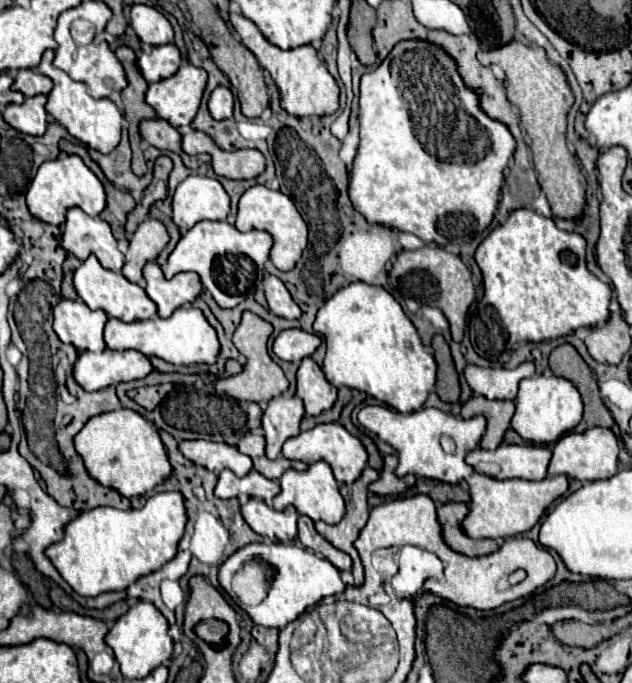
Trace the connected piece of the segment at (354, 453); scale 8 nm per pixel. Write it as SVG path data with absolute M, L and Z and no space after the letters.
M324 423L324 425L316 425L310 431L302 431L300 435L296 435L284 443L282 453L286 459L304 461L308 465L316 463L320 459L326 461L332 467L332 473L340 483L354 483L368 463L368 453L364 449L364 445L354 435L350 435L340 423Z

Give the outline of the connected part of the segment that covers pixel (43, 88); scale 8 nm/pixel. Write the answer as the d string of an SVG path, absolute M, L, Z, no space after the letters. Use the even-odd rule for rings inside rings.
M20 69L12 89L20 91L24 97L48 95L52 91L52 81L46 75L42 75L38 69Z

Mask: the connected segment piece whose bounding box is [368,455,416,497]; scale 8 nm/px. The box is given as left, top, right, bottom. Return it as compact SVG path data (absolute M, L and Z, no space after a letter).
M388 455L384 459L384 469L380 473L380 479L374 481L368 489L376 495L384 495L384 497L392 497L392 495L402 495L406 489L410 489L416 483L414 475L406 475L406 477L396 477L394 469L398 465L398 457L396 455Z

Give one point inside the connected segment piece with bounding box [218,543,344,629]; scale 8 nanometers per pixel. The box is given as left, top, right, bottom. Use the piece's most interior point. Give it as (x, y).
(301, 578)

